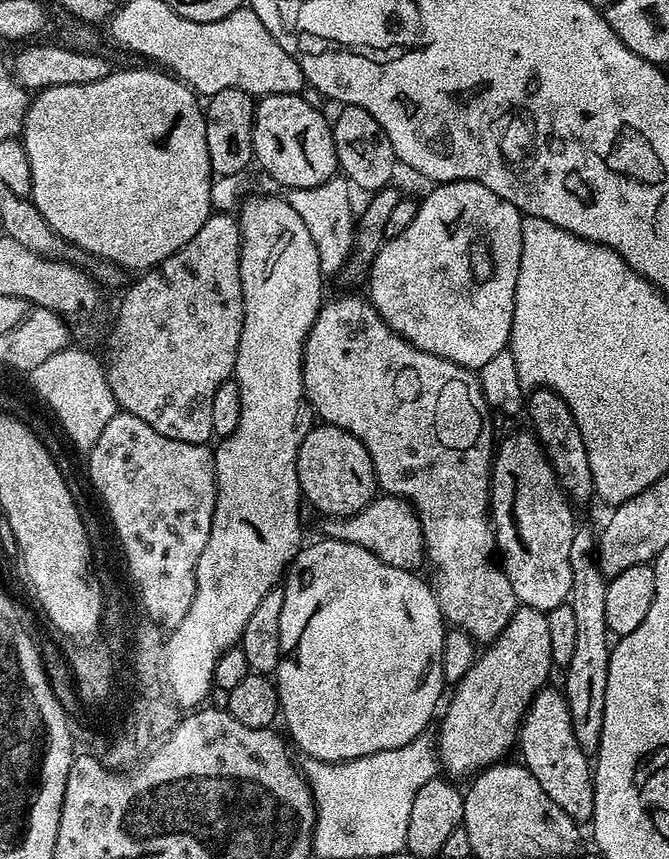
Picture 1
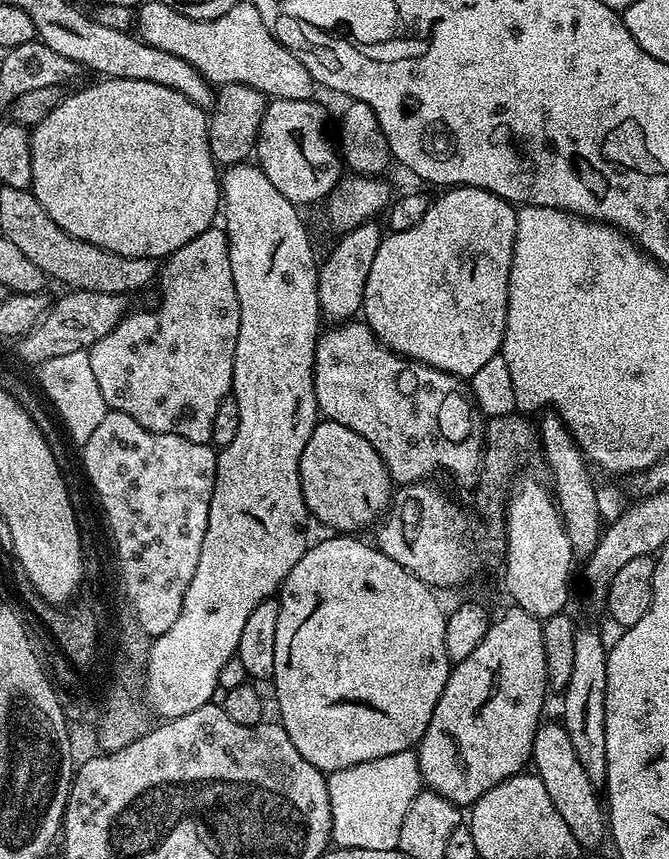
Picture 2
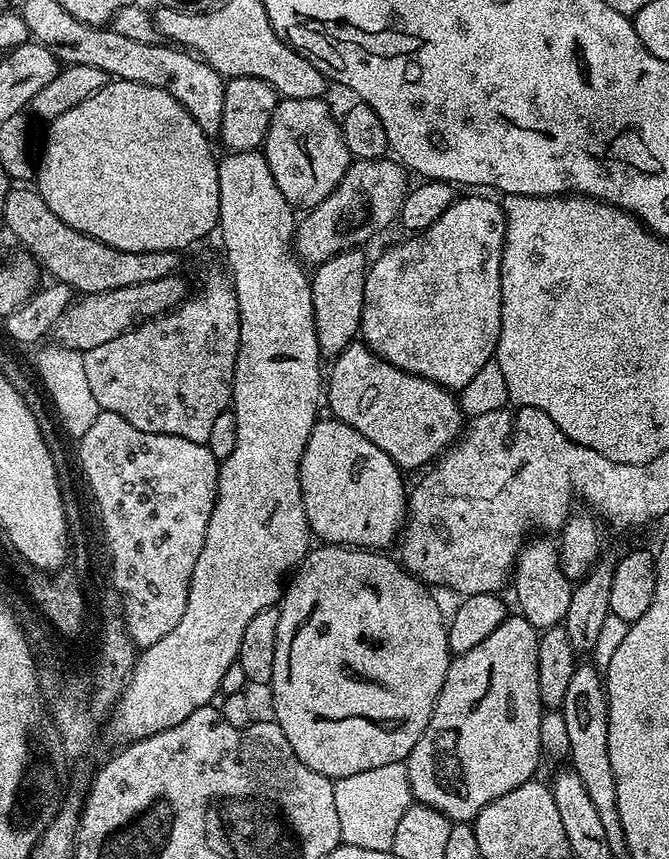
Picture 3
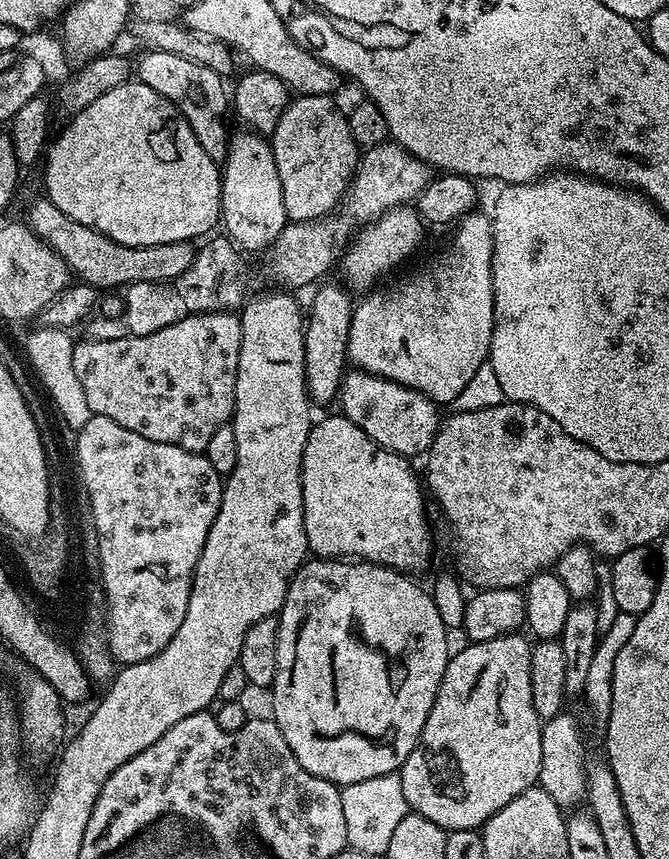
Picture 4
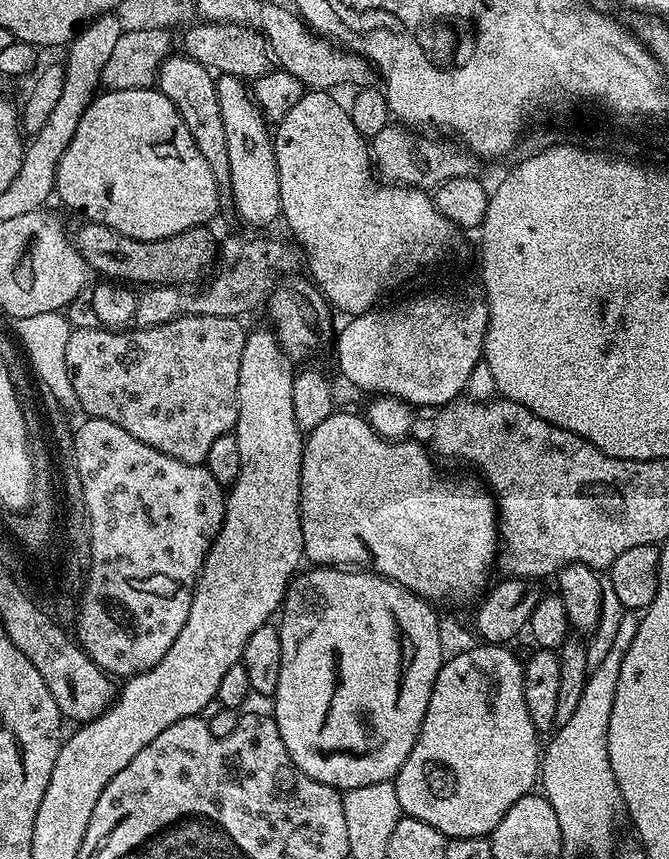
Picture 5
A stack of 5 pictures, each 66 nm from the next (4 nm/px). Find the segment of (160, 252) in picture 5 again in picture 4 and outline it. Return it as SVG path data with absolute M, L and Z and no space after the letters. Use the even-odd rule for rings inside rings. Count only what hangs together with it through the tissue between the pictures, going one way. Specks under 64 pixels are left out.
M40 198L29 206L26 223L68 263L69 273L77 281L92 284L99 290L120 290L134 282L173 280L191 266L197 253L187 240L166 242L162 246L122 246L122 242L114 242L114 238L106 238L106 234L82 226L82 222L74 222L74 218L66 218L47 198Z

